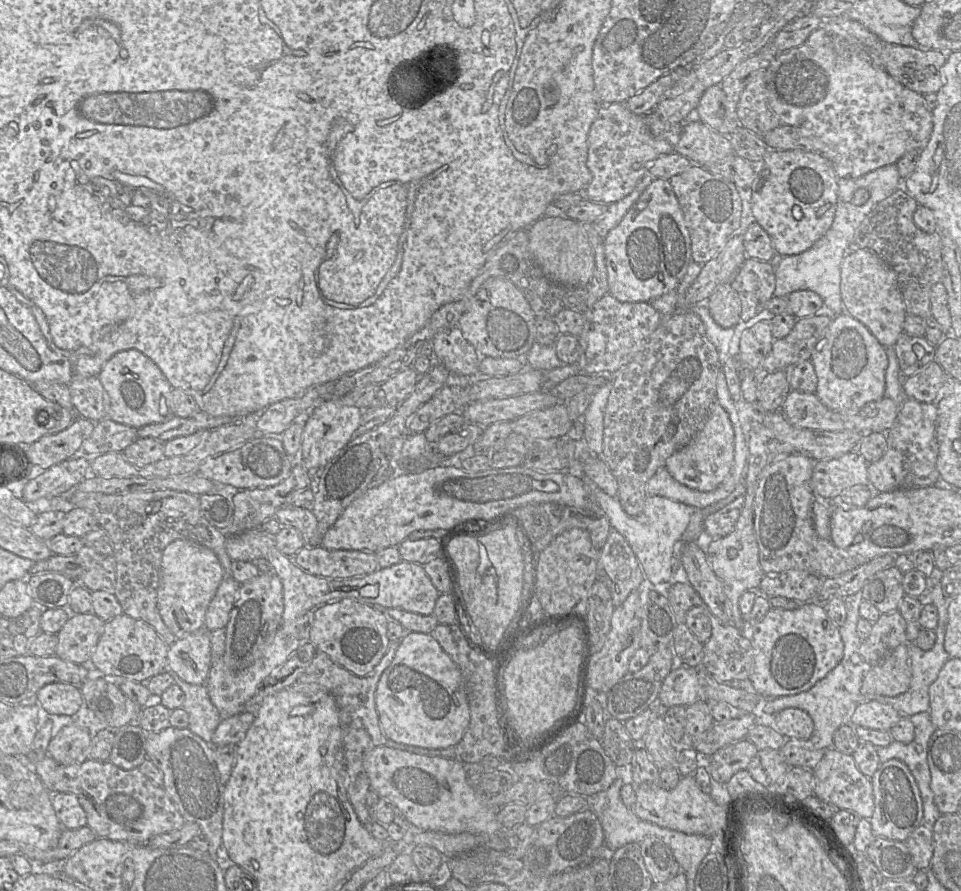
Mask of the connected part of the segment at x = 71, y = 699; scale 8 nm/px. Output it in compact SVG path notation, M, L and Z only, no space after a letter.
M51 683L42 687L37 695L38 704L52 715L75 716L83 704L79 688L69 683Z

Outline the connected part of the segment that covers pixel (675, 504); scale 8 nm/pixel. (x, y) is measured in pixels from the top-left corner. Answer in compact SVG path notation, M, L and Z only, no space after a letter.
M581 475L592 501L606 514L612 530L597 563L597 579L610 590L613 604L619 607L631 592L646 583L668 598L668 587L673 581L674 563L681 563L682 535L696 508L662 496L647 496L642 513L631 517L623 510L617 497L603 492L587 477Z

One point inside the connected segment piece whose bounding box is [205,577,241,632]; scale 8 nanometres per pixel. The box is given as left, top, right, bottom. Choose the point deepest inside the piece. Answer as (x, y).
(218, 612)

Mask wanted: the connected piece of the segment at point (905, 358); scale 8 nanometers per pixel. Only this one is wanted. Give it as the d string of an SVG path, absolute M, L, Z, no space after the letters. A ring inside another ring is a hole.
M902 332L894 345L894 349L901 373L905 377L914 375L935 360L936 346L930 344L924 336L917 337ZM916 343L921 344L925 349L925 355L922 358L917 357L913 351L912 347Z

